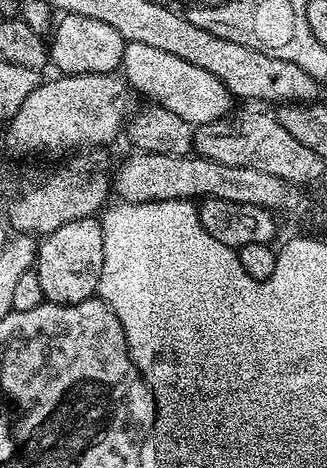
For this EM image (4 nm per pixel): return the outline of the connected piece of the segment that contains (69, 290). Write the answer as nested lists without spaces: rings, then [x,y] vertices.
[[[98,216],[61,223],[57,231],[46,234],[37,245],[33,268],[37,279],[41,279],[44,302],[52,305],[72,305],[96,296],[104,263],[105,235],[102,220]]]

